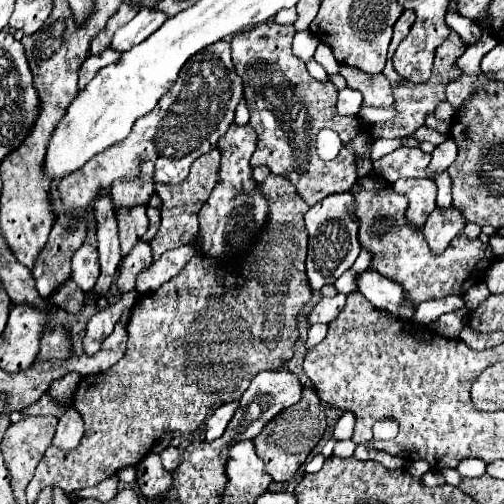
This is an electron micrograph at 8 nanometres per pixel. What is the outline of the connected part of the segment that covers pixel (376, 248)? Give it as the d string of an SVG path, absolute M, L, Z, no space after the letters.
M377 173L357 179L357 185L353 185L351 191L355 193L355 211L359 217L359 241L373 253L369 267L377 269L387 279L401 283L407 299L415 305L431 299L443 299L447 295L463 295L471 285L485 279L485 269L495 259L487 243L483 245L479 239L469 241L461 235L451 241L443 255L435 257L421 229L405 223L403 213L407 199L393 193L391 185L385 183Z

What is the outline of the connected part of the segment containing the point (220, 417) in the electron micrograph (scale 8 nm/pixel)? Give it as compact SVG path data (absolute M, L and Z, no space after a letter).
M239 401L225 403L225 405L217 407L217 409L213 411L213 415L207 419L207 435L205 435L205 439L207 439L207 441L213 441L213 439L221 437L237 409L239 409Z

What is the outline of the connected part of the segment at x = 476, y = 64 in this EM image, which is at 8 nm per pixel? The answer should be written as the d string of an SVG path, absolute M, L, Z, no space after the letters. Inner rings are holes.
M485 31L485 33L481 35L481 39L479 39L475 45L467 47L465 53L457 59L457 67L459 67L463 73L467 73L467 75L477 75L477 73L481 73L481 59L483 59L483 55L485 55L489 49L493 49L497 43L499 43L499 39L497 39L493 33L487 33L487 31Z

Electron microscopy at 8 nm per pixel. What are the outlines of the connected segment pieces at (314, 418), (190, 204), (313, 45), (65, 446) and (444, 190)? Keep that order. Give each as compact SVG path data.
M305 387L299 403L291 405L291 409L285 409L275 419L271 419L267 423L267 427L263 427L263 431L253 439L253 445L255 445L257 455L263 459L267 473L273 477L273 481L285 483L297 473L297 469L309 457L311 449L323 437L325 421L327 421L327 417L325 417L321 399L317 397L317 393L311 387Z
M213 149L211 153L199 157L193 165L191 171L187 175L187 179L179 185L155 185L155 193L161 197L163 201L163 209L161 209L161 227L155 235L155 239L151 241L151 249L153 249L153 259L159 259L161 253L175 249L179 245L187 245L195 239L195 233L199 229L197 223L197 211L203 205L203 199L209 197L211 189L215 187L217 181L217 169L219 169L219 149Z
M310 31L299 32L292 43L293 54L303 59L305 63L309 63L313 59L318 43L319 41L311 35Z
M71 407L59 419L53 445L57 449L63 449L63 451L73 451L79 447L81 439L83 439L83 417L79 411L75 411Z
M447 171L439 175L439 199L437 209L447 211L451 207L451 179L447 177Z

